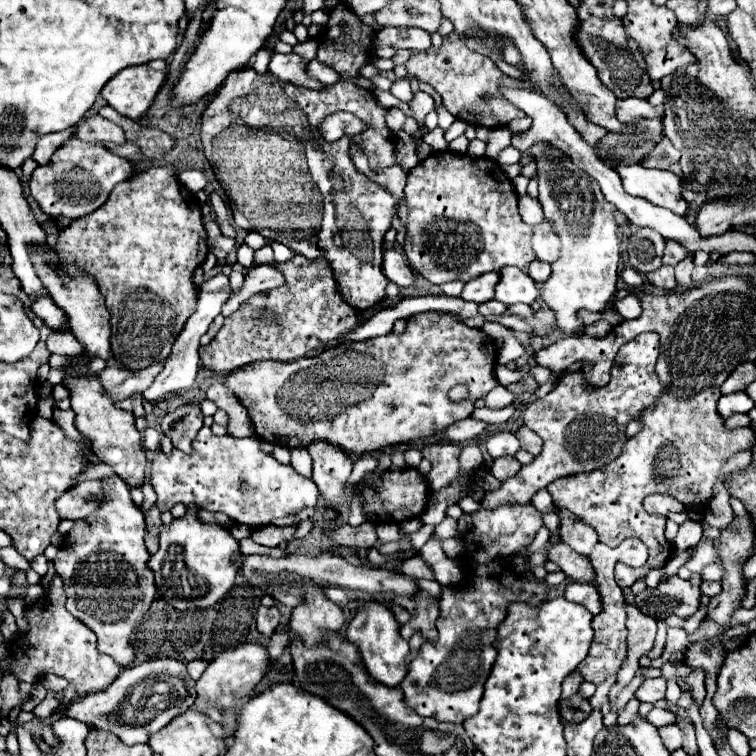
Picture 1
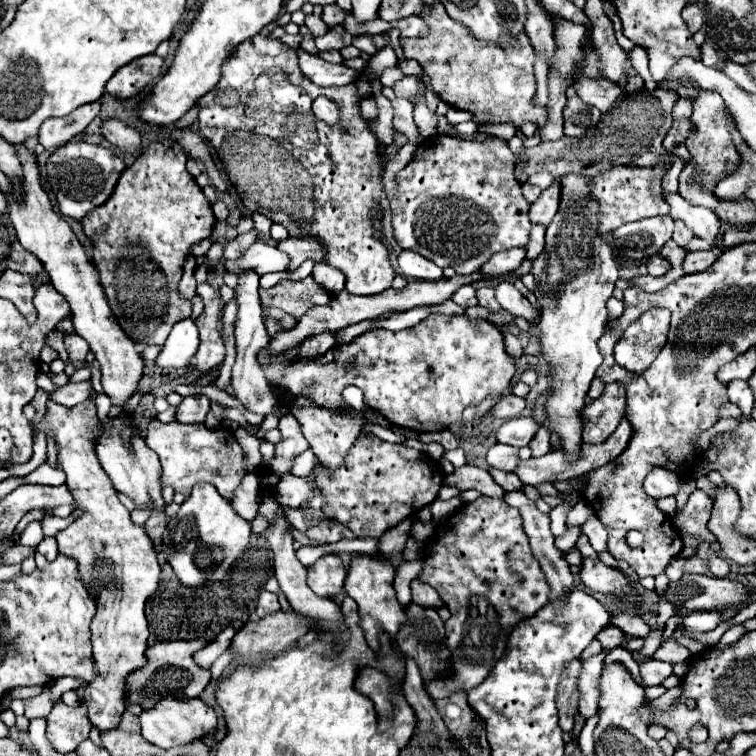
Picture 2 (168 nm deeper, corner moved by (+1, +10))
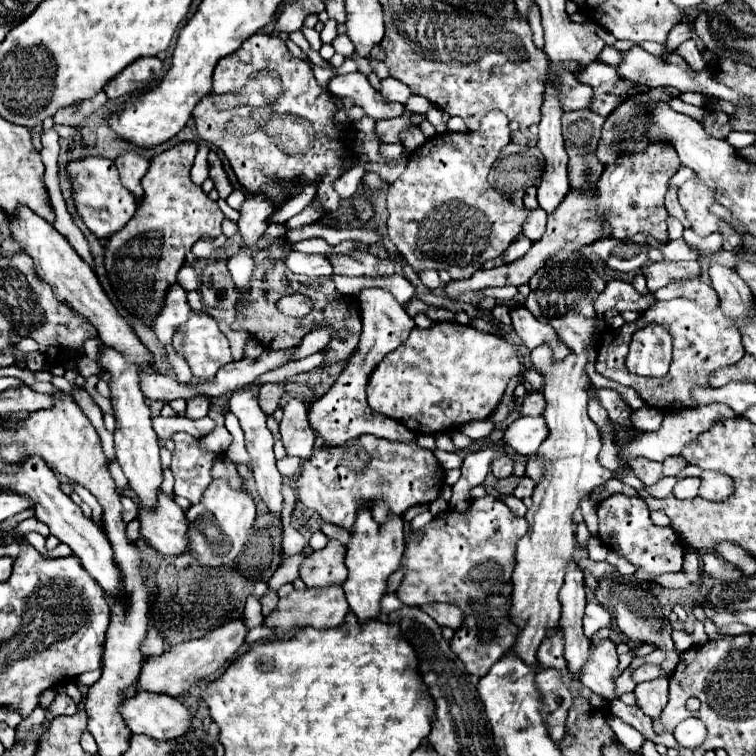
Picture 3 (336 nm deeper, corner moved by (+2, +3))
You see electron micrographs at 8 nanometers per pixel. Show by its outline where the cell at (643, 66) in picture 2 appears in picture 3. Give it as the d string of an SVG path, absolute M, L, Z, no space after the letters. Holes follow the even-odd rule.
M606 45L602 49L602 53L598 55L598 59L600 61L604 61L604 63L610 63L610 65L620 65L622 63L622 55L620 55L620 51L616 49L616 47L610 47L610 45Z

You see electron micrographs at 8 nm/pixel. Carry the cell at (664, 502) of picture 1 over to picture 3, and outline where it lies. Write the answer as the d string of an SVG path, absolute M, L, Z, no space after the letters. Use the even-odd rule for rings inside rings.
M638 457L638 461L630 461L630 467L634 469L634 473L638 475L638 479L646 487L658 483L664 477L662 475L662 463L656 463L656 461L646 461L646 459Z

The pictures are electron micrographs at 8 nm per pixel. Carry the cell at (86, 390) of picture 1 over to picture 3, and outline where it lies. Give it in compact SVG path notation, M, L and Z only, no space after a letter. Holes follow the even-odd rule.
M124 487L122 495L134 499L138 503L138 521L140 521L140 535L162 555L176 557L182 555L186 545L186 517L184 511L164 493L158 491L158 501L154 507L144 505L132 487Z

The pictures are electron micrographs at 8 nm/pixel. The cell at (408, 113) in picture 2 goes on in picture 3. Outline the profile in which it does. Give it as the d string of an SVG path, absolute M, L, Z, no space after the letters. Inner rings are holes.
M360 71L348 73L348 75L336 75L328 81L328 91L336 97L350 97L356 105L360 105L368 117L380 121L380 119L394 119L402 115L404 105L400 103L388 103L378 91L372 89L366 75Z

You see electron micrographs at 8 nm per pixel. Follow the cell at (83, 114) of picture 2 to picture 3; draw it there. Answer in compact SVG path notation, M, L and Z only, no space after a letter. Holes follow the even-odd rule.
M98 93L94 101L84 101L82 105L74 105L74 109L60 109L54 115L56 125L70 125L70 127L80 127L94 111L98 111L106 103L106 93Z

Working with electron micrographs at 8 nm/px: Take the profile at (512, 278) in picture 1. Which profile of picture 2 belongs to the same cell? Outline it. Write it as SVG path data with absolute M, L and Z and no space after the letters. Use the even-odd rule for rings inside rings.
M511 282L497 284L495 286L495 296L497 296L497 302L507 312L511 312L513 316L521 316L521 318L525 318L529 322L533 322L539 316L539 310Z

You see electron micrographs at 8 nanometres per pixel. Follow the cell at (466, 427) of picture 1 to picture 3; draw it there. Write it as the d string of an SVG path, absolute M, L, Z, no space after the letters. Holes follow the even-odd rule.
M532 391L532 393L528 393L526 401L520 405L518 411L520 411L520 415L540 415L544 407L546 407L546 401L544 401L542 393Z

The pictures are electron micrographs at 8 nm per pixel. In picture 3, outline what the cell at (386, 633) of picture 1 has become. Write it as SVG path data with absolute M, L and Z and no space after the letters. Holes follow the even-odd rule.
M366 509L358 513L358 521L354 523L354 533L346 551L346 567L348 567L348 579L342 585L346 593L346 601L350 609L356 613L360 623L366 623L370 619L378 619L380 615L380 599L386 593L388 577L400 567L404 555L404 527L402 517L398 521L390 521L390 525L378 525Z

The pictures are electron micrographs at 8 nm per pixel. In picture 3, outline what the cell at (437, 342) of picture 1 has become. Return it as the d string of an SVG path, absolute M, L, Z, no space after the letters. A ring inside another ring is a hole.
M434 323L428 329L414 327L408 339L376 365L376 369L370 373L366 395L368 405L376 413L392 417L398 423L404 423L404 427L408 427L416 435L438 435L460 429L464 423L474 419L488 419L500 403L500 397L504 395L508 381L518 373L520 361L516 347L510 345L506 339L478 331L470 325Z

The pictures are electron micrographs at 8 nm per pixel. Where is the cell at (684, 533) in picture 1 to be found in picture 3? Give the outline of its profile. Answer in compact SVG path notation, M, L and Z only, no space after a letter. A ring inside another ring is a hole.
M684 477L676 483L674 487L674 497L676 499L692 499L698 495L698 487L700 487L700 479L698 477Z

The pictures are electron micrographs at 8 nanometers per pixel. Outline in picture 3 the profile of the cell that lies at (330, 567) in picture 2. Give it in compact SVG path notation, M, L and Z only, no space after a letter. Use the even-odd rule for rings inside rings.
M328 541L324 549L314 551L304 559L300 567L300 579L306 583L308 589L342 585L348 577L344 553L346 549L342 549L342 545L336 545L336 541Z

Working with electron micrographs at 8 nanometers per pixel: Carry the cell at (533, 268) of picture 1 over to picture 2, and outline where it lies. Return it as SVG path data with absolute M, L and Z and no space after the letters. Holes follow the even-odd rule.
M533 224L531 234L529 234L529 244L527 244L527 258L535 260L545 246L545 228L539 224Z

